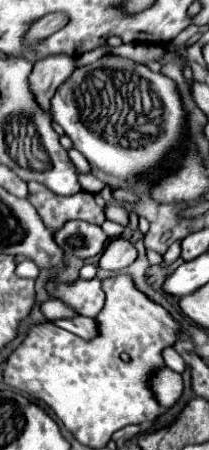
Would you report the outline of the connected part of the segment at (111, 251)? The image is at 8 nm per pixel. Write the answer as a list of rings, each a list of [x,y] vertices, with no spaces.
[[[115,238],[101,254],[99,266],[107,272],[119,272],[131,266],[135,260],[137,260],[137,248],[125,238]]]

